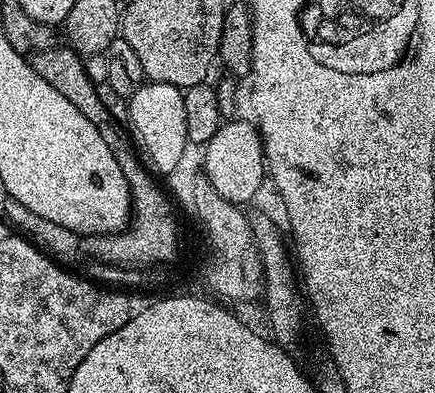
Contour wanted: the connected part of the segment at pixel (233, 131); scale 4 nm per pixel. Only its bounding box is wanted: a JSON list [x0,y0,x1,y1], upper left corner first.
[206,117,268,205]

